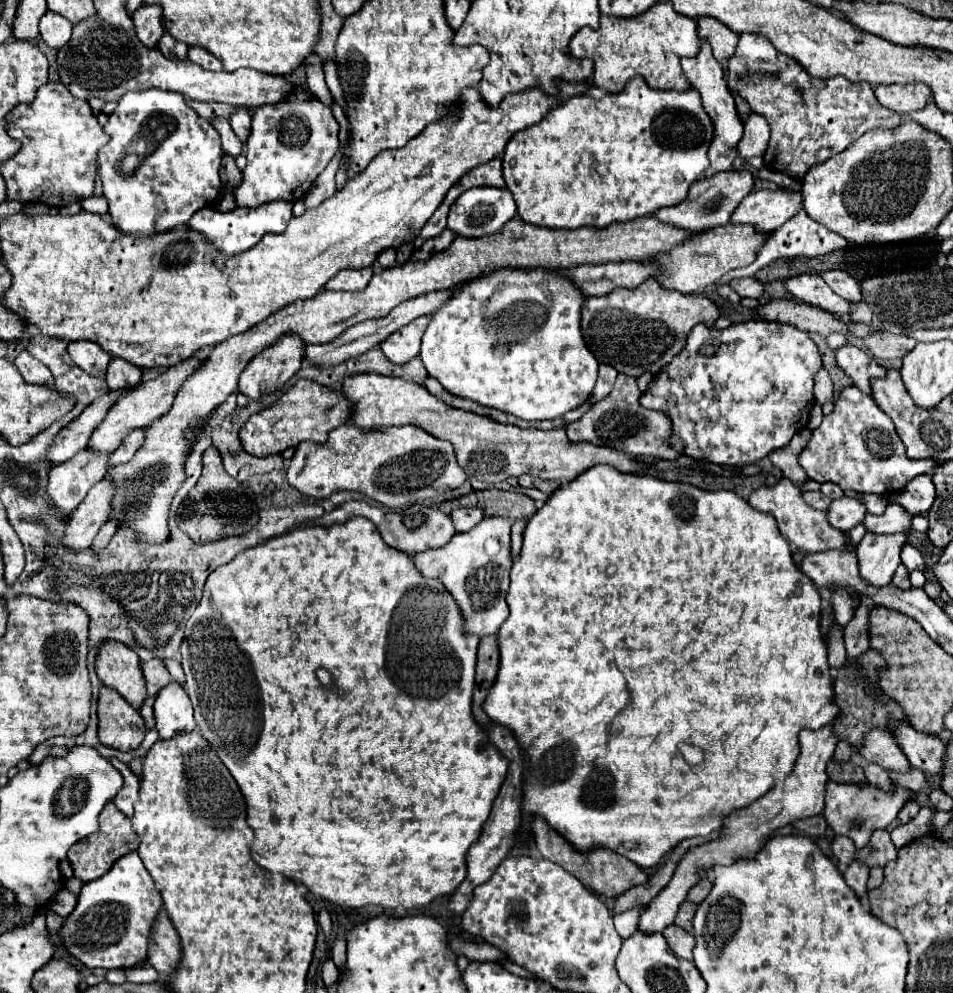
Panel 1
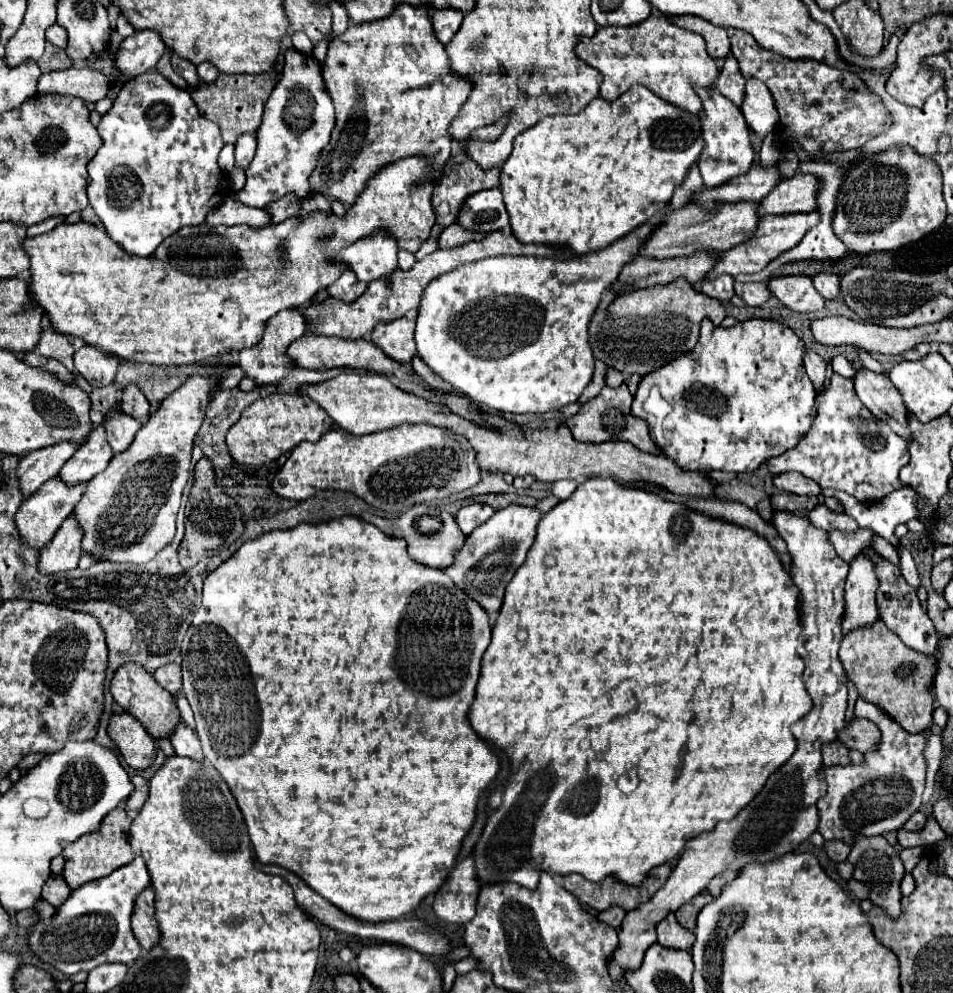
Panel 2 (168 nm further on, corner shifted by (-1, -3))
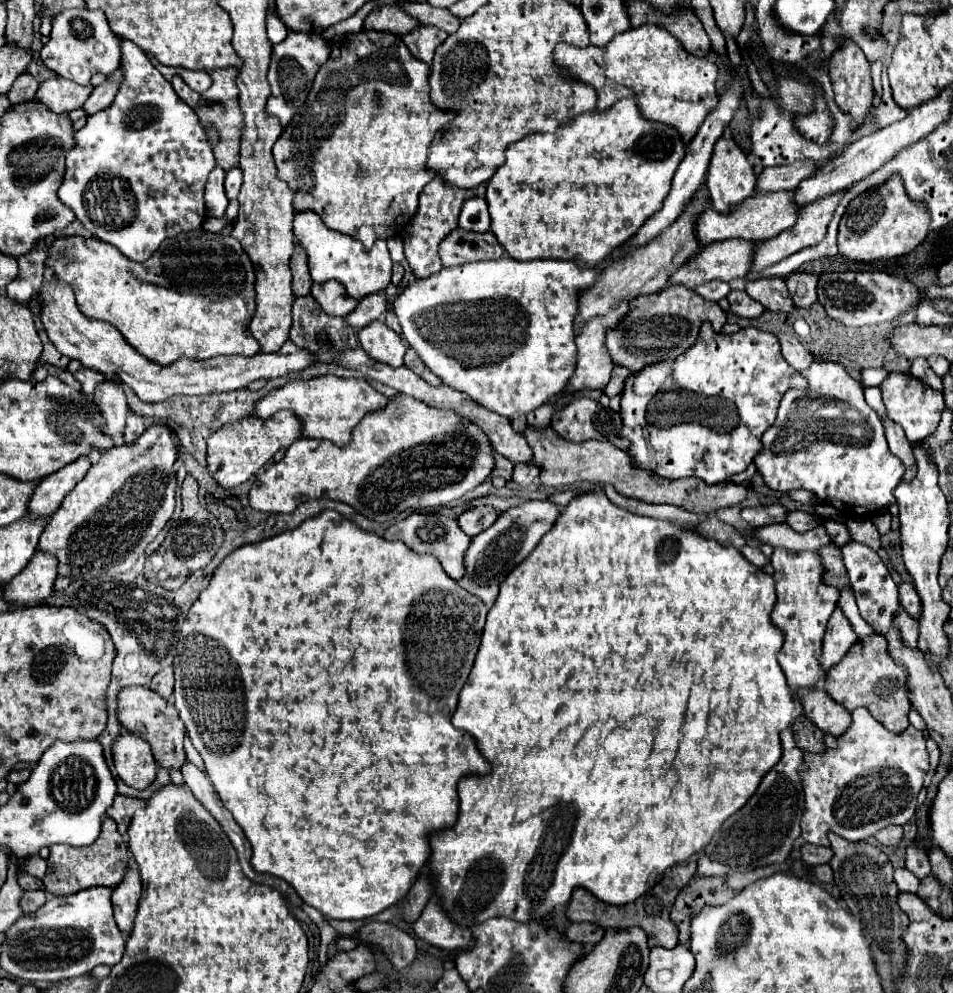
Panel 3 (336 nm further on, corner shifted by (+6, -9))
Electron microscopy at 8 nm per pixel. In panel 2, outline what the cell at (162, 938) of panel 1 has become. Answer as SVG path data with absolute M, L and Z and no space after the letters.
M147 888L147 892L143 892L143 896L139 896L139 900L135 904L133 928L135 928L135 936L139 936L139 944L145 952L149 952L151 948L155 948L159 944L161 932L159 932L159 924L155 920L155 900L153 900L151 888Z

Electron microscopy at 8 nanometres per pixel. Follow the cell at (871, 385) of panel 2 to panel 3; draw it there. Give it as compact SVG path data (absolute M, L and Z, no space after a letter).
M890 418L884 420L884 428L886 428L890 452L894 456L898 456L902 460L902 464L906 466L902 482L910 482L916 476L916 460L914 460L914 454L912 454L912 444L908 442L904 430L900 430L900 426L896 426L896 424L892 424Z

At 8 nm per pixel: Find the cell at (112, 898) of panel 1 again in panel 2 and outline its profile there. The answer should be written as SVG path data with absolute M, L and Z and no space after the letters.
M141 858L117 868L103 880L83 884L83 888L71 892L67 902L57 908L57 914L47 924L43 920L35 924L29 936L31 950L43 962L55 966L67 976L81 970L91 972L93 968L107 962L133 964L141 956L141 946L131 928L131 914L137 896L149 886L149 872Z

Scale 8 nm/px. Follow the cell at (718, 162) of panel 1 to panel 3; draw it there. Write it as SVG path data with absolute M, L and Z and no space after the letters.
M726 130L724 136L716 142L714 156L710 160L710 168L708 168L708 174L706 174L706 186L710 190L712 208L718 210L718 212L722 212L722 214L730 214L730 210L734 206L742 204L756 190L756 174L752 170L752 164L748 162L746 154L734 142L730 130Z

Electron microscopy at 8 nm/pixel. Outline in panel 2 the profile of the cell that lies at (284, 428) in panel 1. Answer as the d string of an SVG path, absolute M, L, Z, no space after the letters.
M271 394L251 404L239 422L227 432L227 446L233 460L241 466L261 466L277 460L281 454L293 450L299 442L317 442L333 428L329 414L303 394Z

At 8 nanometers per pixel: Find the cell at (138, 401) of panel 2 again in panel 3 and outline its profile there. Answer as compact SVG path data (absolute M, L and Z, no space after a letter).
M128 414L128 418L126 418L126 428L124 428L124 442L126 444L134 444L140 436L142 436L142 432L146 430L146 426L144 426L144 418L142 416L136 416L136 414Z

